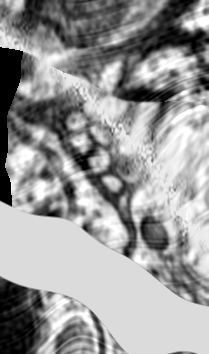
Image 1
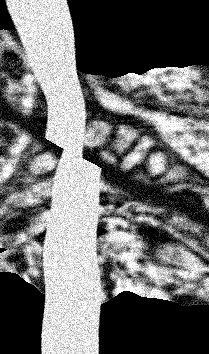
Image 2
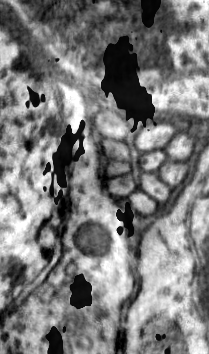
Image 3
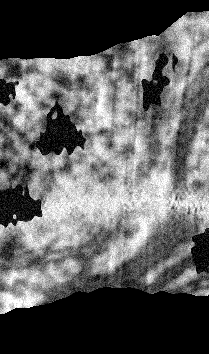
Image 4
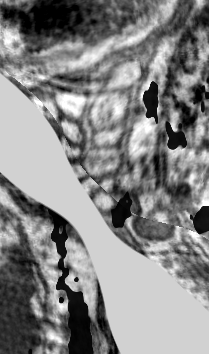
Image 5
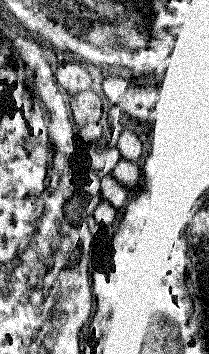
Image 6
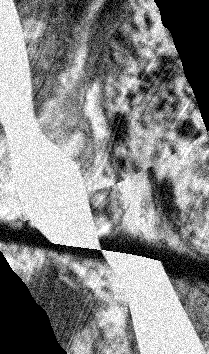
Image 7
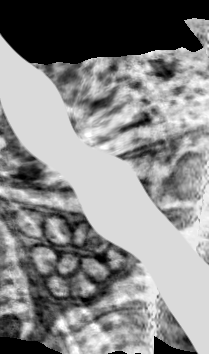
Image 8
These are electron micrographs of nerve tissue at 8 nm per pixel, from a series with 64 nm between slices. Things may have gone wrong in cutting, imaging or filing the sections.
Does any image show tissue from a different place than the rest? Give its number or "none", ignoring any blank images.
4

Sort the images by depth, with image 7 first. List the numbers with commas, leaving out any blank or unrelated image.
7, 3, 1, 8, 6, 5, 2

